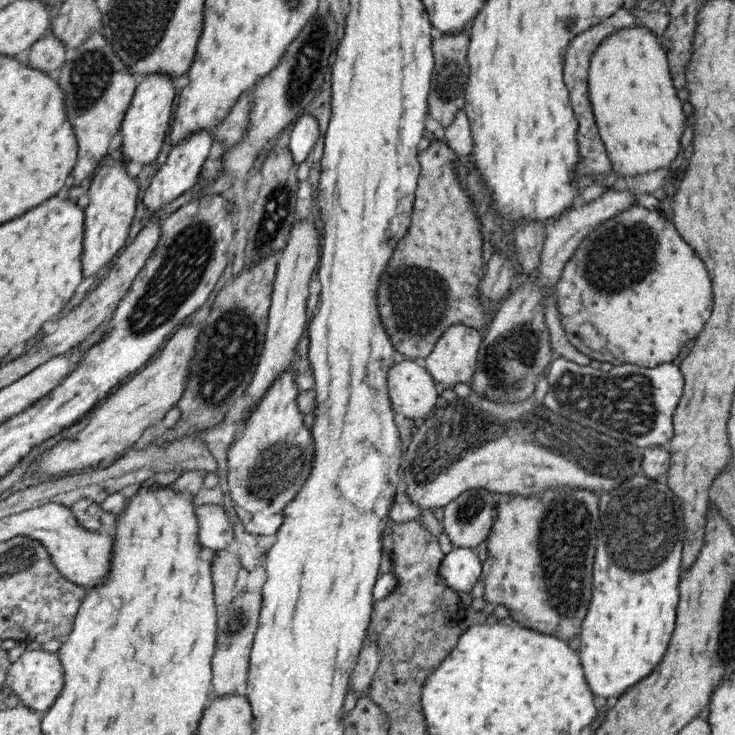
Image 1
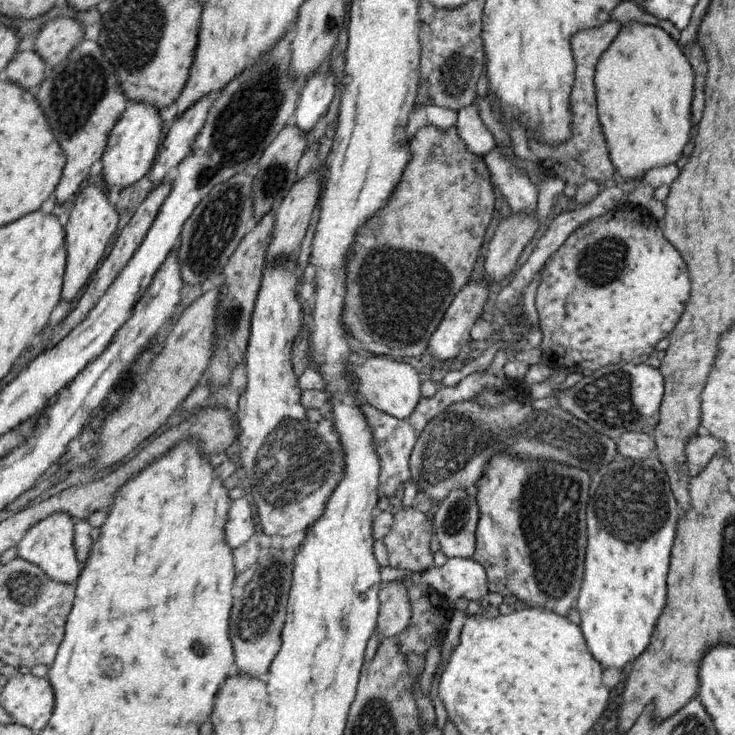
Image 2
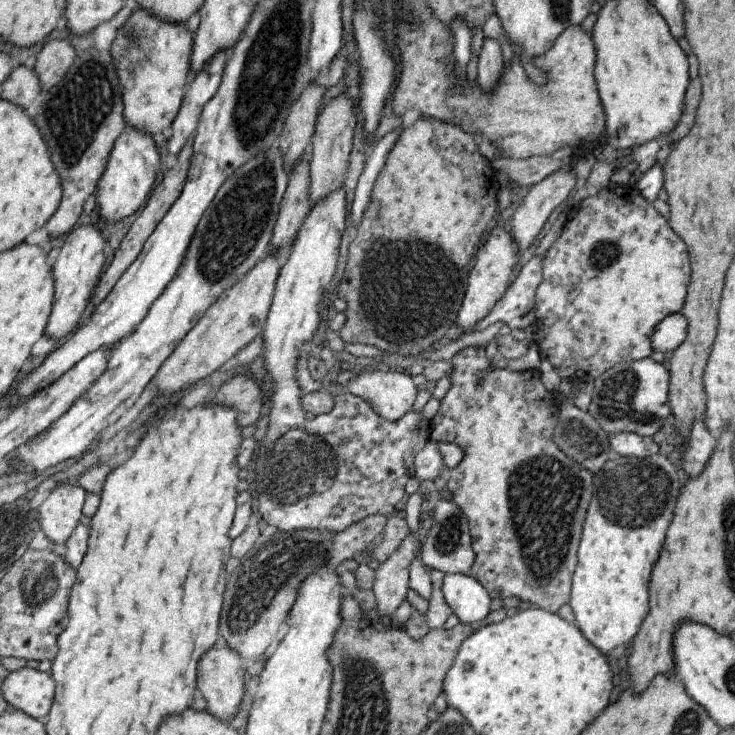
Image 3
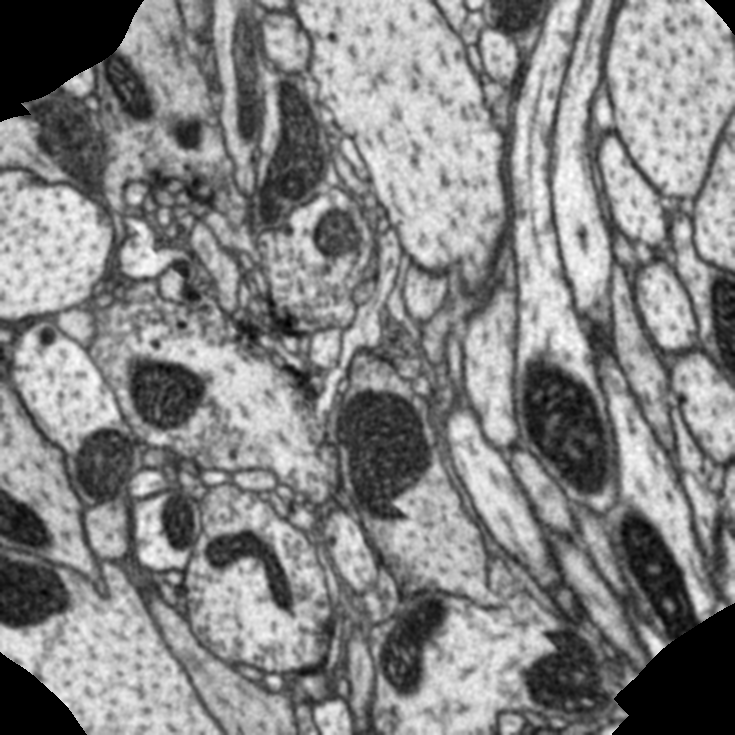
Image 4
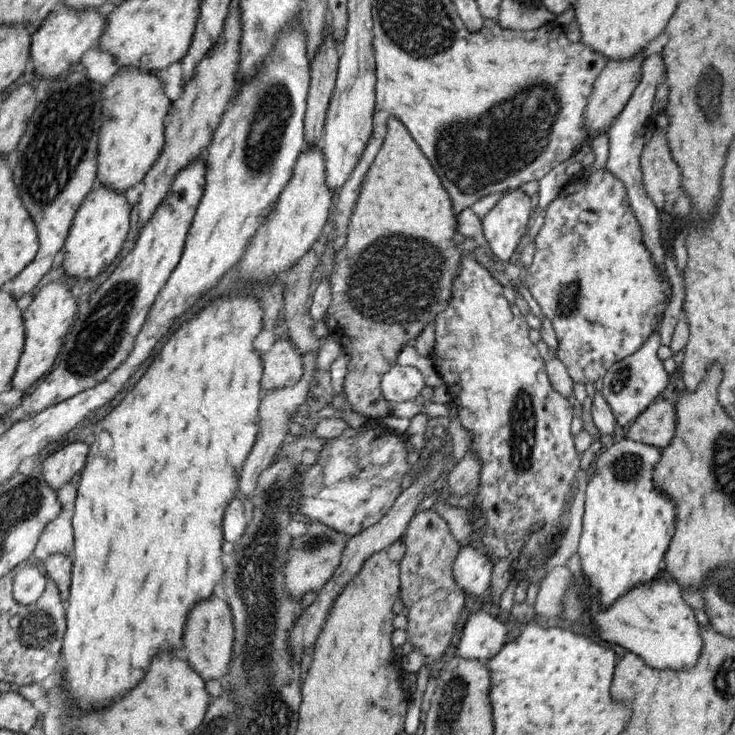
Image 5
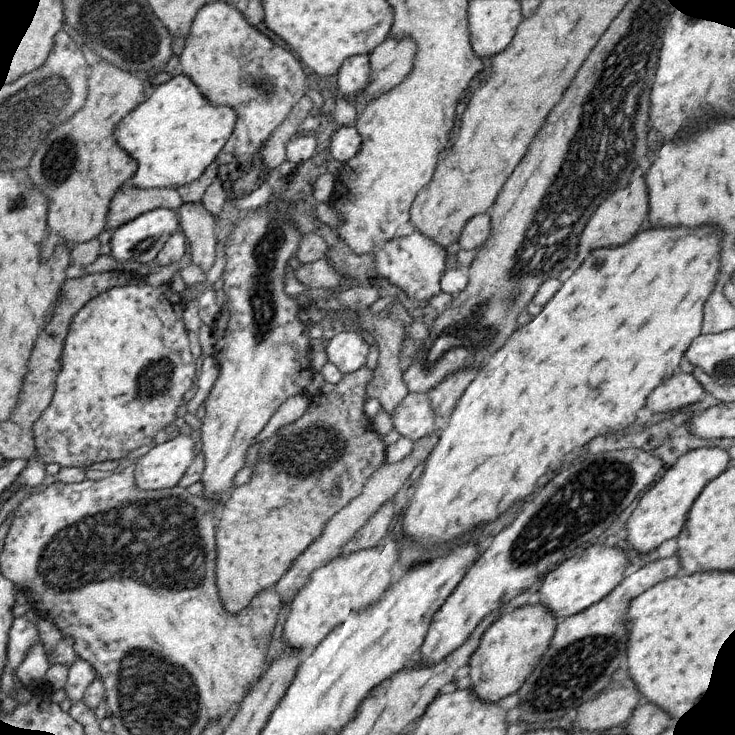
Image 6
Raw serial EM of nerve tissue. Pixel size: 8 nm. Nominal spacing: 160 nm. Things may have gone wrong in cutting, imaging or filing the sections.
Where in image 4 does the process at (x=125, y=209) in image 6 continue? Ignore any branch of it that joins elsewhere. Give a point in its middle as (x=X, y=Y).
(x=106, y=525)

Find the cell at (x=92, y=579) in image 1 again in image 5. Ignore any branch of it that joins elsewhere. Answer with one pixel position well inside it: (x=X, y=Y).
(x=62, y=466)

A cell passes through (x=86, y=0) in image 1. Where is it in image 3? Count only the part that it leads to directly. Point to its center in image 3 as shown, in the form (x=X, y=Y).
(x=55, y=60)

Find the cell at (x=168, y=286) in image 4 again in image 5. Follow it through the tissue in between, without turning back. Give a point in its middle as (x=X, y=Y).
(x=472, y=572)

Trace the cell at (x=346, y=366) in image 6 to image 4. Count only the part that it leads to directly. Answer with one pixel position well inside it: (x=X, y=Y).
(x=325, y=350)

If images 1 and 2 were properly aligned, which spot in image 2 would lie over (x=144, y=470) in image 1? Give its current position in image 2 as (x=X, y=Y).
(x=146, y=481)

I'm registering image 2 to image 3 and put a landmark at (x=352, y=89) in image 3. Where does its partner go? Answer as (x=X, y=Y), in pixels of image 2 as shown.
(x=351, y=89)

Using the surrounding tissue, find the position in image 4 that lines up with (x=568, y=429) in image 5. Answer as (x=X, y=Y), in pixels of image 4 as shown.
(x=186, y=444)

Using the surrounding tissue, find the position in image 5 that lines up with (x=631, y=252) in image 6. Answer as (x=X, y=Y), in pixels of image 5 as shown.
(x=173, y=579)

